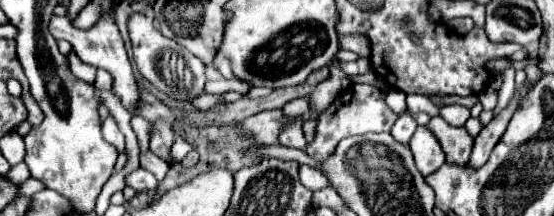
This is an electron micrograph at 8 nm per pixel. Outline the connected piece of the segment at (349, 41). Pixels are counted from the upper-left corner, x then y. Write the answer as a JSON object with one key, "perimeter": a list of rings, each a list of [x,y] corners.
{"perimeter":[[[339,35],[339,43],[341,49],[347,51],[355,51],[359,57],[367,59],[371,55],[371,43],[365,35]]]}

